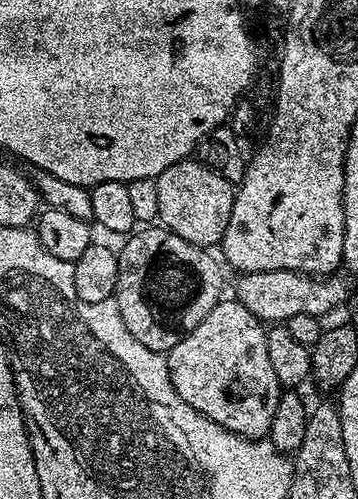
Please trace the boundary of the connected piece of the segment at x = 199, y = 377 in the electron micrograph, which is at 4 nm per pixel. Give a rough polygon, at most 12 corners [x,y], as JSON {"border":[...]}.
{"border":[[226,297],[168,352],[176,393],[269,436],[283,388],[263,320]]}

